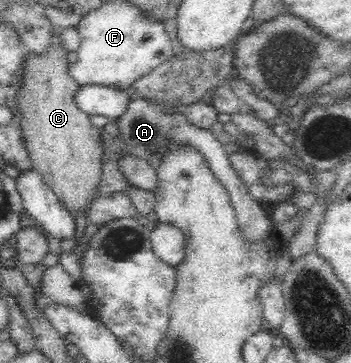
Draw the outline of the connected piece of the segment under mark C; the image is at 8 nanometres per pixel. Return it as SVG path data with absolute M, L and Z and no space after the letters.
M58 36L54 37L44 55L27 53L17 100L29 159L75 221L78 216L86 215L90 203L100 195L103 144L101 130L94 127L90 123L91 117L76 106L74 93L80 84L66 70L68 53Z

